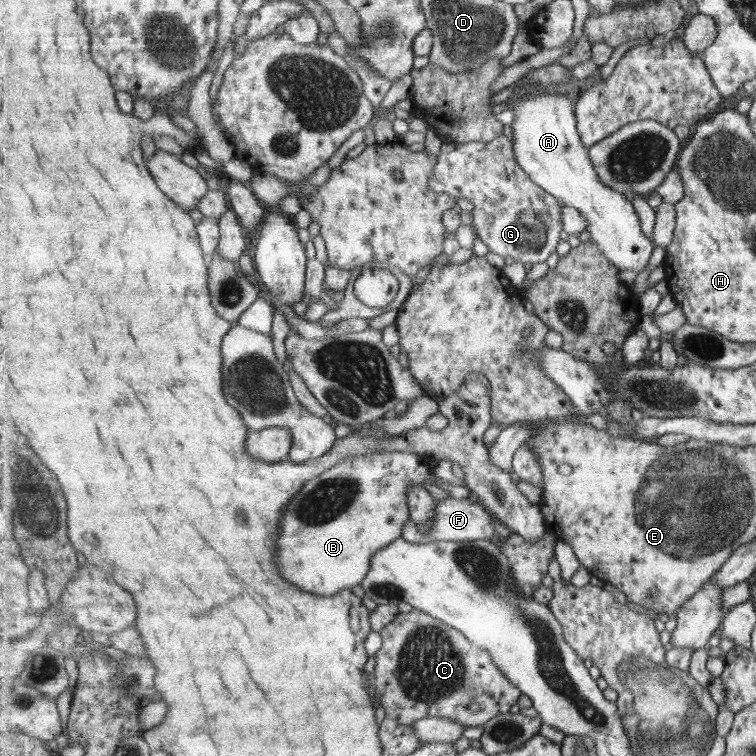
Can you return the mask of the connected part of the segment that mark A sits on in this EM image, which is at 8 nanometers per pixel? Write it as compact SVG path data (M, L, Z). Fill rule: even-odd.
M556 93L551 96L524 96L513 103L512 109L516 115L512 123L515 162L563 205L583 212L589 219L587 231L591 240L599 245L613 264L621 270L643 270L656 243L643 232L632 198L601 182L593 160L589 158L589 148L582 144L573 100Z

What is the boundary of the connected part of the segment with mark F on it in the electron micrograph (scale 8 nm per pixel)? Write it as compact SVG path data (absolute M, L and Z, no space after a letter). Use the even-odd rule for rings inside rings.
M449 495L449 498L437 500L437 514L433 518L433 524L429 528L429 532L419 532L419 526L413 520L407 520L403 526L403 536L405 540L413 543L430 543L431 541L472 541L472 540L488 540L495 538L497 530L493 526L491 518L493 514L487 511L485 505L471 502L467 498L456 499Z

